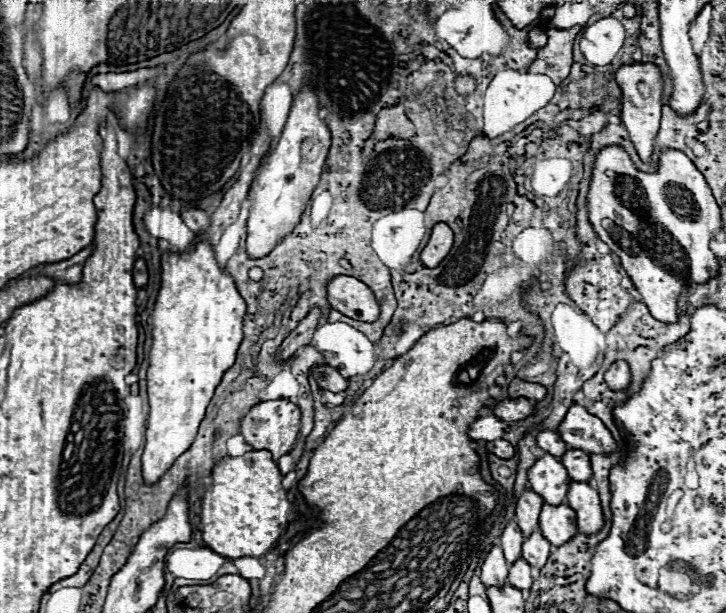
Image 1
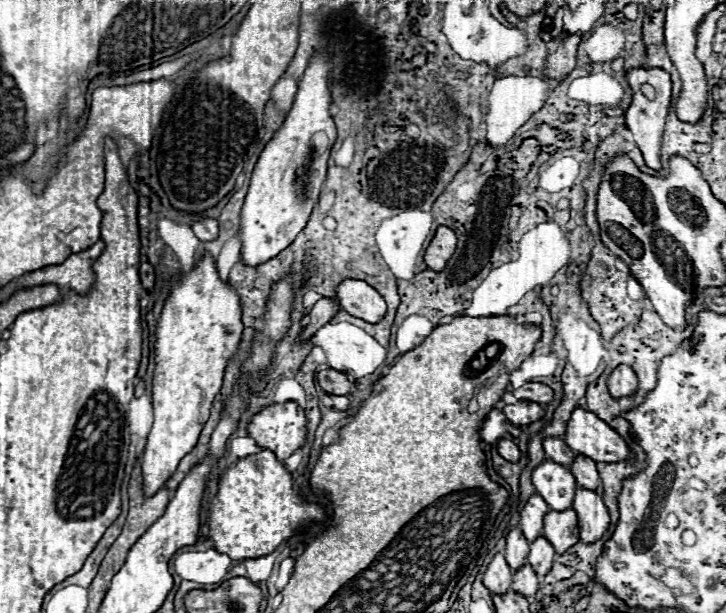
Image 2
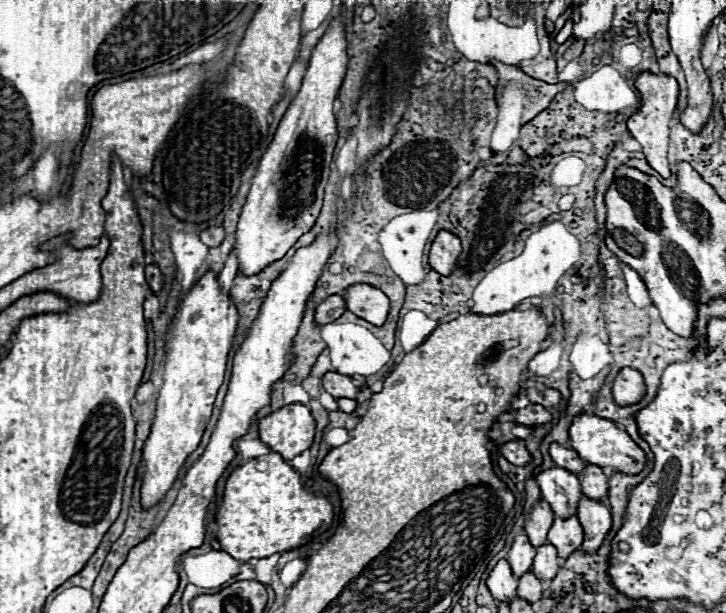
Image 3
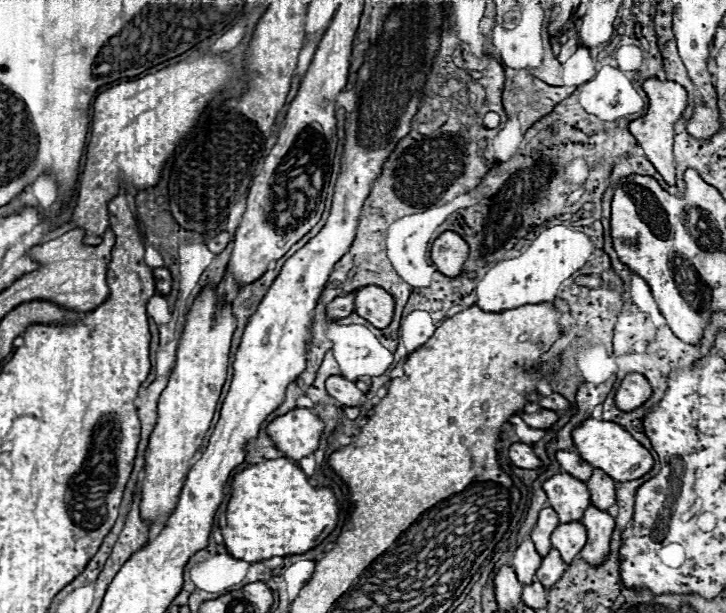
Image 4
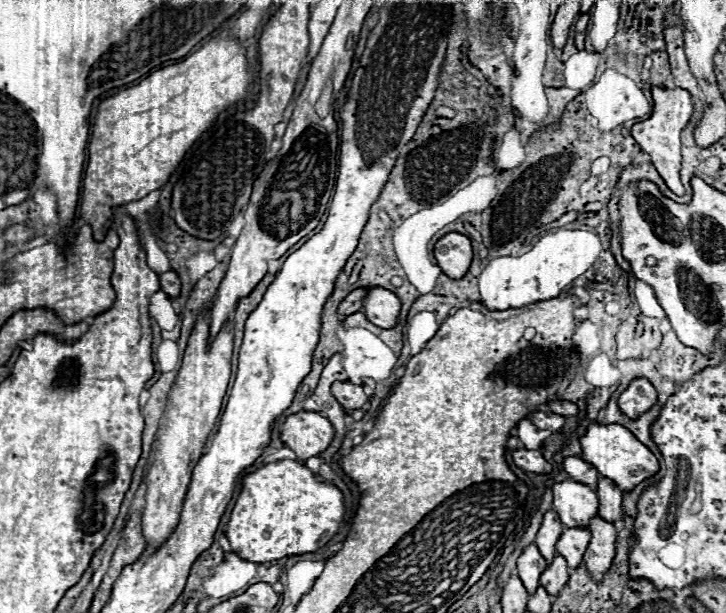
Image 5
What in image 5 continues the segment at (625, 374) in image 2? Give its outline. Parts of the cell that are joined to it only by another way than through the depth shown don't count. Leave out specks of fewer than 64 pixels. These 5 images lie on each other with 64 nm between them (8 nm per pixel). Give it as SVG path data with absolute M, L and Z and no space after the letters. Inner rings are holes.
M634 378L618 398L620 410L630 418L638 418L638 414L642 414L642 410L648 410L654 402L656 390L646 378Z

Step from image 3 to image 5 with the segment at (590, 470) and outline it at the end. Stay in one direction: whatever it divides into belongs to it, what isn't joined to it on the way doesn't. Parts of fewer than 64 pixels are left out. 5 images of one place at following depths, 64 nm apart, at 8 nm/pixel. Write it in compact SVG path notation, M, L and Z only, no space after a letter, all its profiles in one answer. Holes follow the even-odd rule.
M598 476L596 482L596 496L598 496L598 514L608 522L620 522L622 518L622 490L610 482L610 478Z

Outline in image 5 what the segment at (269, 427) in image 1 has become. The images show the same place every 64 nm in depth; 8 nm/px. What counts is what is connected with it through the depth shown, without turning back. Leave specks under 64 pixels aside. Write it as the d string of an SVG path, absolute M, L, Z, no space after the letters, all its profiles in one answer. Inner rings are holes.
M306 410L282 418L280 422L276 422L274 430L280 432L284 446L294 450L300 460L318 456L330 446L334 438L334 428L330 426L328 418L318 412Z

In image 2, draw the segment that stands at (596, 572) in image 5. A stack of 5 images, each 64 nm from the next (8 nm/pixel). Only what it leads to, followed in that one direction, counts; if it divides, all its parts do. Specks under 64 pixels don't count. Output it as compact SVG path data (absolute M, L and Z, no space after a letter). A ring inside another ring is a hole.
M578 486L574 492L572 508L578 514L580 538L584 542L594 542L606 532L606 528L610 524L610 516L608 516L608 510L598 492Z

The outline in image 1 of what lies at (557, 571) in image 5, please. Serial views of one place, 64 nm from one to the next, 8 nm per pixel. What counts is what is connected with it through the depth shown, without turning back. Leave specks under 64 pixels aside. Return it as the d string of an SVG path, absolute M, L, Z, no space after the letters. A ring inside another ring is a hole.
M534 530L530 536L524 538L524 542L522 542L522 558L530 566L540 570L546 564L548 554L550 554L550 542L542 536L542 532Z

